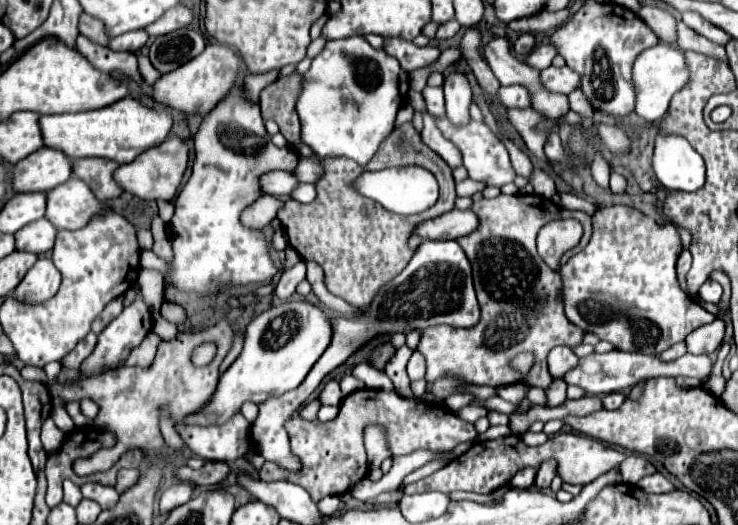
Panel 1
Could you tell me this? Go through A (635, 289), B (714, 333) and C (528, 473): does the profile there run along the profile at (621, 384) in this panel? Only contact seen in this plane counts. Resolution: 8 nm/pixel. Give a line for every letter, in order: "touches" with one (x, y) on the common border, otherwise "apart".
A: touches (636, 351)
B: touches (699, 354)
C: apart

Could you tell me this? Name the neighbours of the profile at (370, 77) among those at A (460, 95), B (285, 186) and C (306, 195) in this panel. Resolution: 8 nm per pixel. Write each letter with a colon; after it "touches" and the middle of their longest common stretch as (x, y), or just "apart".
A: apart
B: touches (297, 176)
C: touches (308, 183)

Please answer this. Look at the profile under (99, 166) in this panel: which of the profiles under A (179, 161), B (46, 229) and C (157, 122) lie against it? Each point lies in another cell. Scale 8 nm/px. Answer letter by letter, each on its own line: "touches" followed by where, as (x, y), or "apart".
A: touches (118, 180)
B: apart
C: touches (99, 157)

